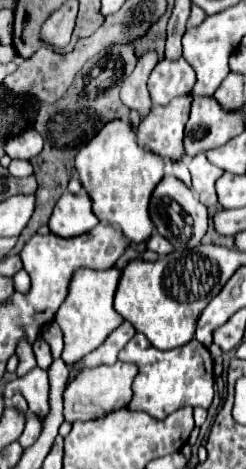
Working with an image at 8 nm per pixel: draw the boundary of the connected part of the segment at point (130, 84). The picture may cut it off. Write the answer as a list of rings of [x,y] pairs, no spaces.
[[[146,51],[136,69],[132,71],[132,75],[126,77],[126,81],[122,83],[122,89],[120,89],[120,99],[122,103],[128,107],[128,109],[136,109],[140,113],[140,117],[148,115],[148,111],[152,109],[152,101],[150,101],[150,95],[148,95],[148,89],[146,89],[146,81],[148,81],[148,75],[152,71],[152,67],[158,63],[158,57],[154,51]]]

